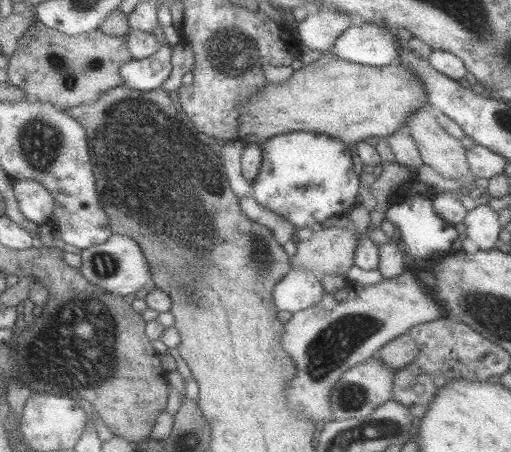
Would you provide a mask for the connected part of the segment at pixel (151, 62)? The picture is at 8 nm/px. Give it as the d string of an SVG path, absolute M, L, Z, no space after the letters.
M175 46L163 47L155 56L133 59L122 65L122 75L126 85L139 90L156 90L174 72L173 61Z

